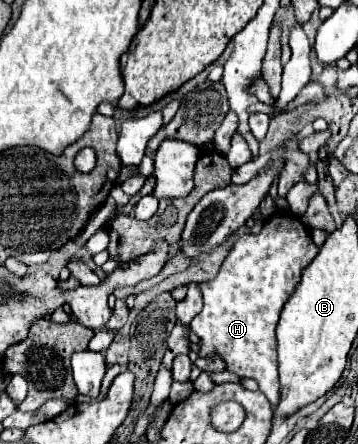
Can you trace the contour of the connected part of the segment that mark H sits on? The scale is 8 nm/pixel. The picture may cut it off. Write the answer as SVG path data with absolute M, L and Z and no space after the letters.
M275 214L275 216L267 218L263 230L261 230L257 236L253 236L253 234L243 234L243 236L239 236L237 242L233 244L233 248L229 250L227 258L223 260L221 270L217 272L217 276L201 284L201 294L203 294L203 302L205 302L205 304L203 304L203 310L201 310L201 312L191 320L191 324L189 324L191 332L195 332L195 334L201 338L201 344L199 344L201 350L199 350L199 354L201 354L201 356L209 356L211 352L217 352L217 354L225 360L227 370L235 372L239 378L255 378L257 384L259 384L259 390L265 394L272 407L277 405L277 340L275 340L275 326L277 326L277 320L279 320L279 314L281 314L281 308L283 308L285 300L291 296L293 288L295 288L297 282L299 282L299 276L301 276L303 268L317 256L317 252L319 252L319 248L313 244L311 232L305 228L305 224L303 224L297 216L291 218L289 214Z

